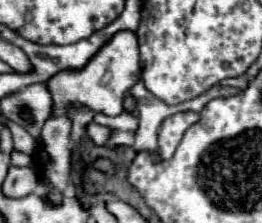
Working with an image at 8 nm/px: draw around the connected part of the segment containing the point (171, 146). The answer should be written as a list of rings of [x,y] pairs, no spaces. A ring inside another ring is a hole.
[[[179,112],[179,114],[169,116],[163,122],[161,132],[159,132],[159,154],[163,160],[169,160],[175,154],[185,130],[197,120],[199,120],[199,114],[195,112]]]

